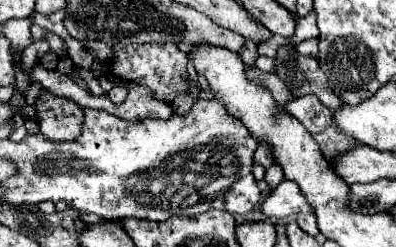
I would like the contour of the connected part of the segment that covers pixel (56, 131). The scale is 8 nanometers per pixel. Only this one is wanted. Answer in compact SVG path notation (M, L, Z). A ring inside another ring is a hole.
M43 91L37 99L37 113L41 133L47 139L71 141L79 137L83 125L83 109L75 101Z

